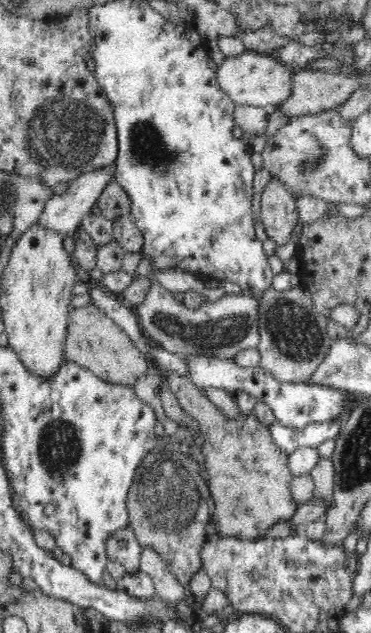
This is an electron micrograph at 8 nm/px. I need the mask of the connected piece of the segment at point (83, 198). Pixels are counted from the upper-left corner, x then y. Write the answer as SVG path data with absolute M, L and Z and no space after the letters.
M104 166L86 174L80 174L80 177L70 182L70 187L62 196L53 195L46 204L45 210L40 215L35 224L42 224L42 227L50 227L58 233L67 235L69 232L80 228L82 219L91 209L97 205L98 198L106 189L107 184L115 179L115 166Z

